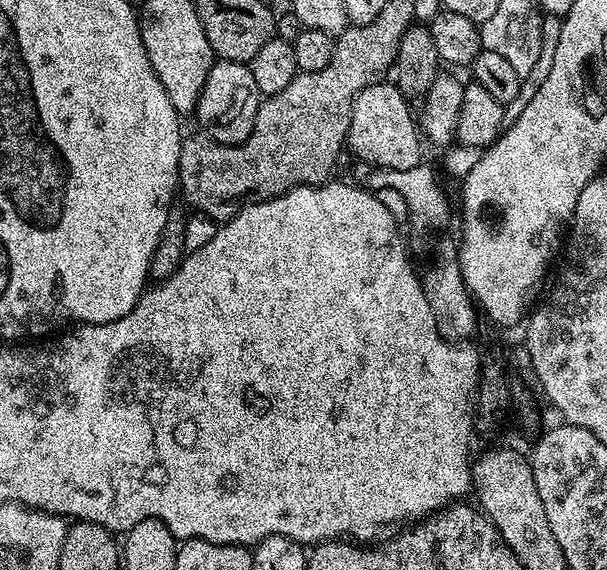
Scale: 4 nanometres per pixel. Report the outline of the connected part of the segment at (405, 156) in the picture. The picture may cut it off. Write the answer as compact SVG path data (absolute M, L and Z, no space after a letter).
M382 82L367 86L367 90L363 90L353 103L347 137L348 151L353 151L363 163L374 164L377 170L409 170L422 163L423 140L419 135L414 109L412 112L409 106L410 101L393 84Z

